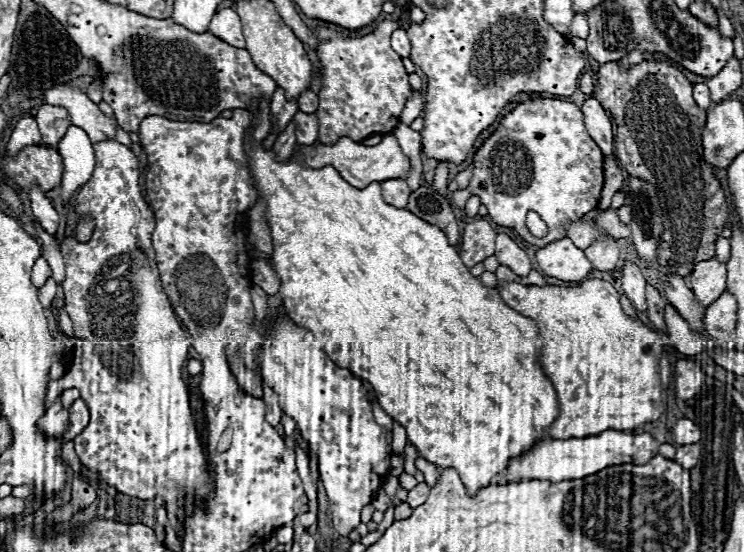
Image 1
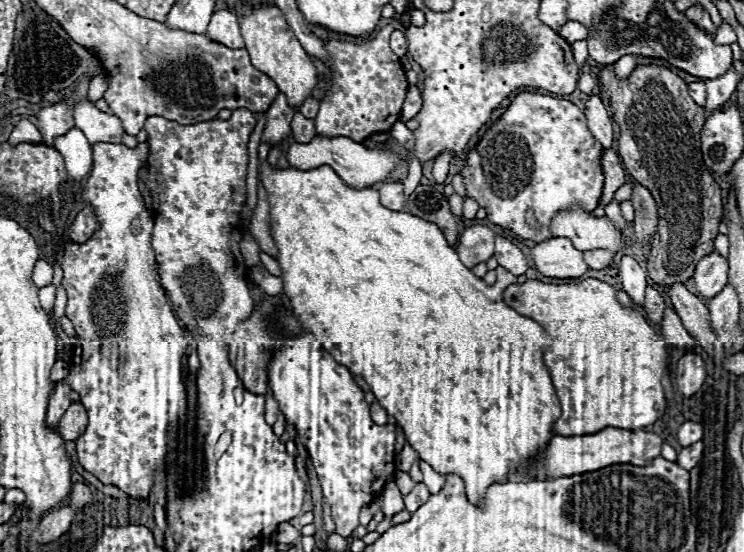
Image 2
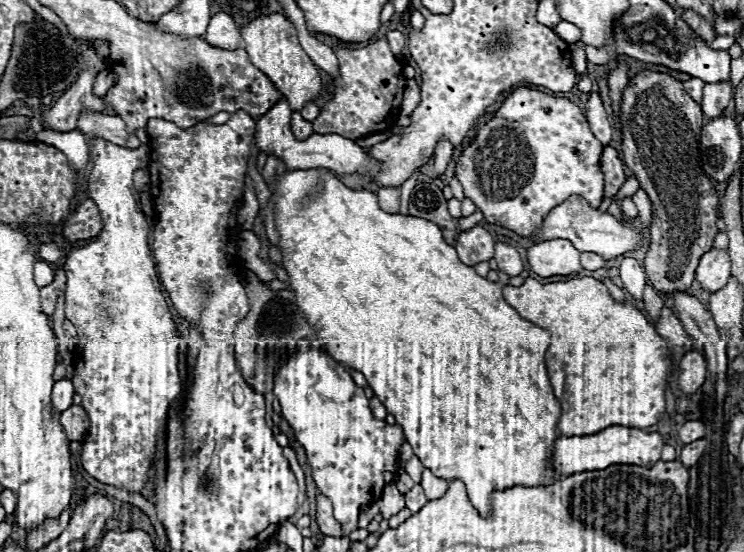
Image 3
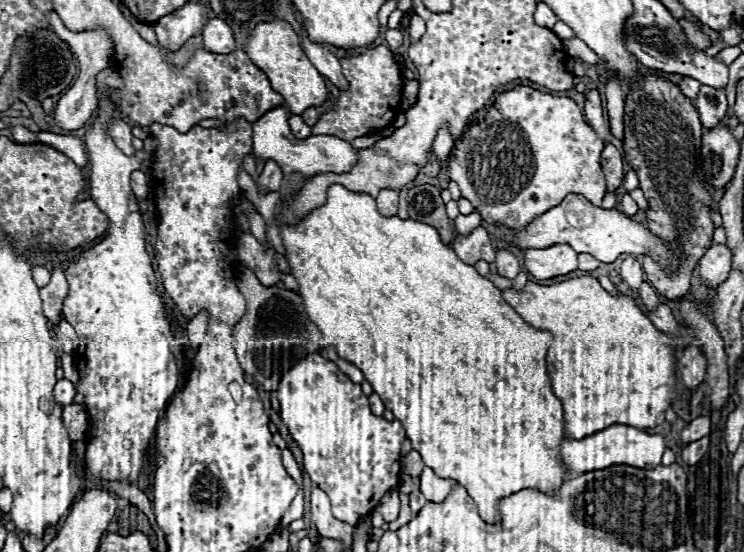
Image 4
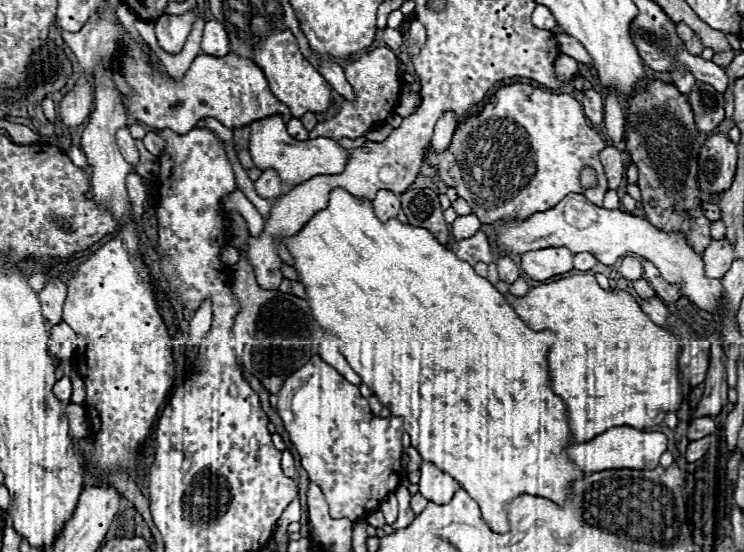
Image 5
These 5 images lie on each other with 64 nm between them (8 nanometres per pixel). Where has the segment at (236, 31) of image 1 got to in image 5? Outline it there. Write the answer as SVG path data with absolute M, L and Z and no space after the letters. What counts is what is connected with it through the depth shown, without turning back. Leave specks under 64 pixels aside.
M216 20L206 22L204 34L202 34L202 52L208 56L218 56L218 58L226 56L230 52L228 34L220 22L216 22Z

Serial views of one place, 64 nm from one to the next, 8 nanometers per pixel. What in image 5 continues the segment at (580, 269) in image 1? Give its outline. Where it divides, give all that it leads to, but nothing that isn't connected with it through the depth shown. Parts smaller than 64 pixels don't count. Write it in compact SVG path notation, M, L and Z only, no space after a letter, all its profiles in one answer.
M542 248L522 254L522 272L532 280L546 280L572 270L574 254L568 248Z

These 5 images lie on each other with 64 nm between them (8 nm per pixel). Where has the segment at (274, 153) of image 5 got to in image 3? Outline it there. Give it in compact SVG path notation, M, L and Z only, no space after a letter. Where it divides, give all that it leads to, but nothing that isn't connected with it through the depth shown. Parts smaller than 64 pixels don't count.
M282 98L278 100L262 118L256 122L256 146L258 150L272 154L280 158L288 170L316 170L316 168L326 168L334 174L370 174L374 176L380 170L380 164L376 160L368 160L364 150L338 134L328 134L328 136L310 136L308 140L296 140L292 130L290 130L290 116L292 110L288 102Z

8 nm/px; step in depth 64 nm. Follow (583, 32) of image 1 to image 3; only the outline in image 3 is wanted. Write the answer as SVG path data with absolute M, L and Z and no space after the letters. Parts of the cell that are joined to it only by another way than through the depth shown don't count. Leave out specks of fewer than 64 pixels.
M564 20L554 26L554 32L556 32L560 38L564 38L564 42L568 42L568 44L574 44L574 42L580 40L580 30L578 30L574 24L564 22Z

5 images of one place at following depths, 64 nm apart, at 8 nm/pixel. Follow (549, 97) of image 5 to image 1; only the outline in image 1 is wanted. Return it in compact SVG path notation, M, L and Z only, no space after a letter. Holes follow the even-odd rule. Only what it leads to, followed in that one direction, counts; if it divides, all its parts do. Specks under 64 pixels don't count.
M528 98L520 102L510 114L506 114L496 132L476 150L476 154L472 156L474 170L468 188L488 208L488 216L492 222L516 230L526 242L540 248L556 238L564 238L564 222L578 220L598 206L604 184L602 164L604 154L586 132L584 114L576 104L552 98ZM528 210L538 212L540 218L548 224L546 236L538 238L528 232L526 228Z

